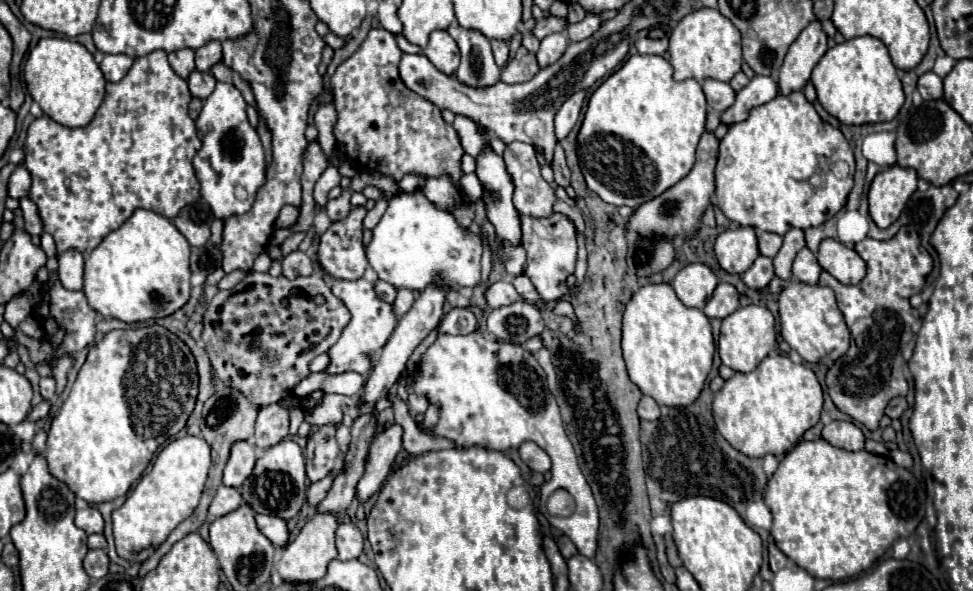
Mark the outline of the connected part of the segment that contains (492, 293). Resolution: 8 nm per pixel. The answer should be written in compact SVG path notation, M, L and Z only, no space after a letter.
M500 280L500 282L494 282L492 286L488 286L486 292L484 292L484 298L486 298L490 308L508 306L508 304L520 300L516 288L510 282L506 282L506 280Z

